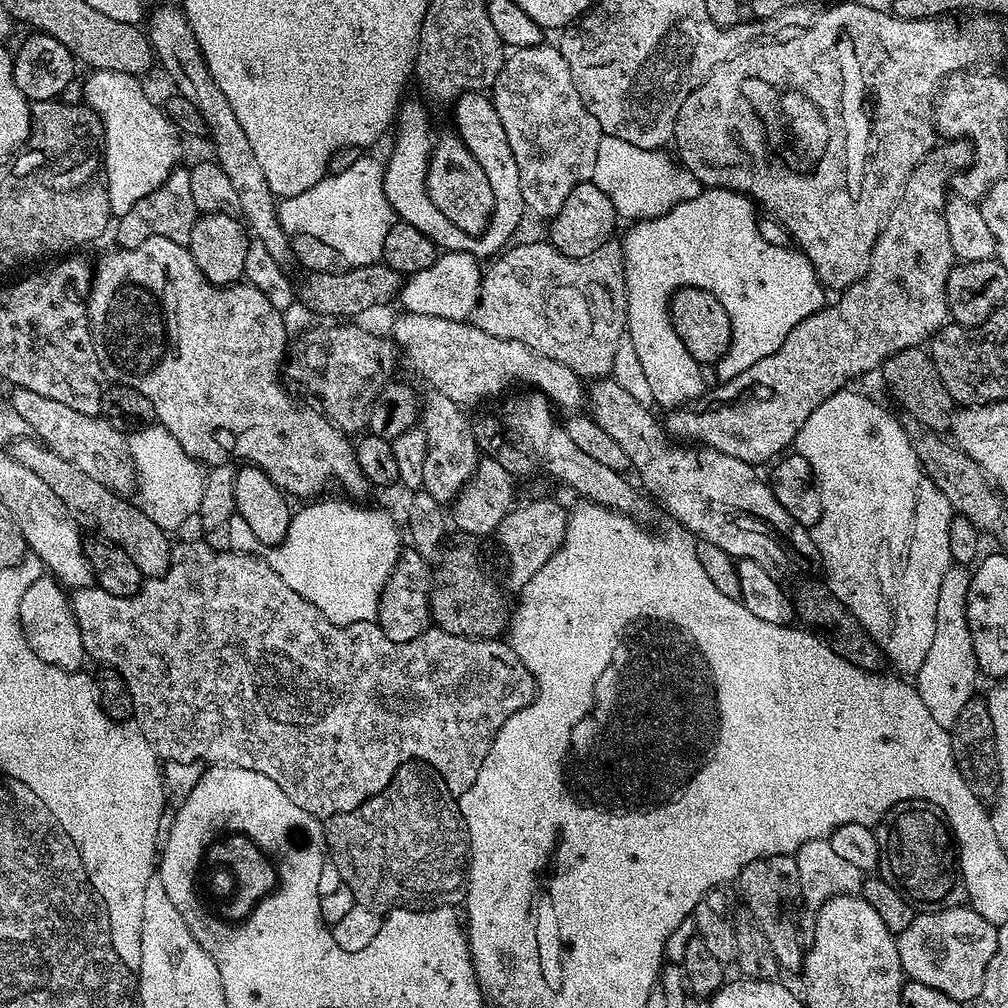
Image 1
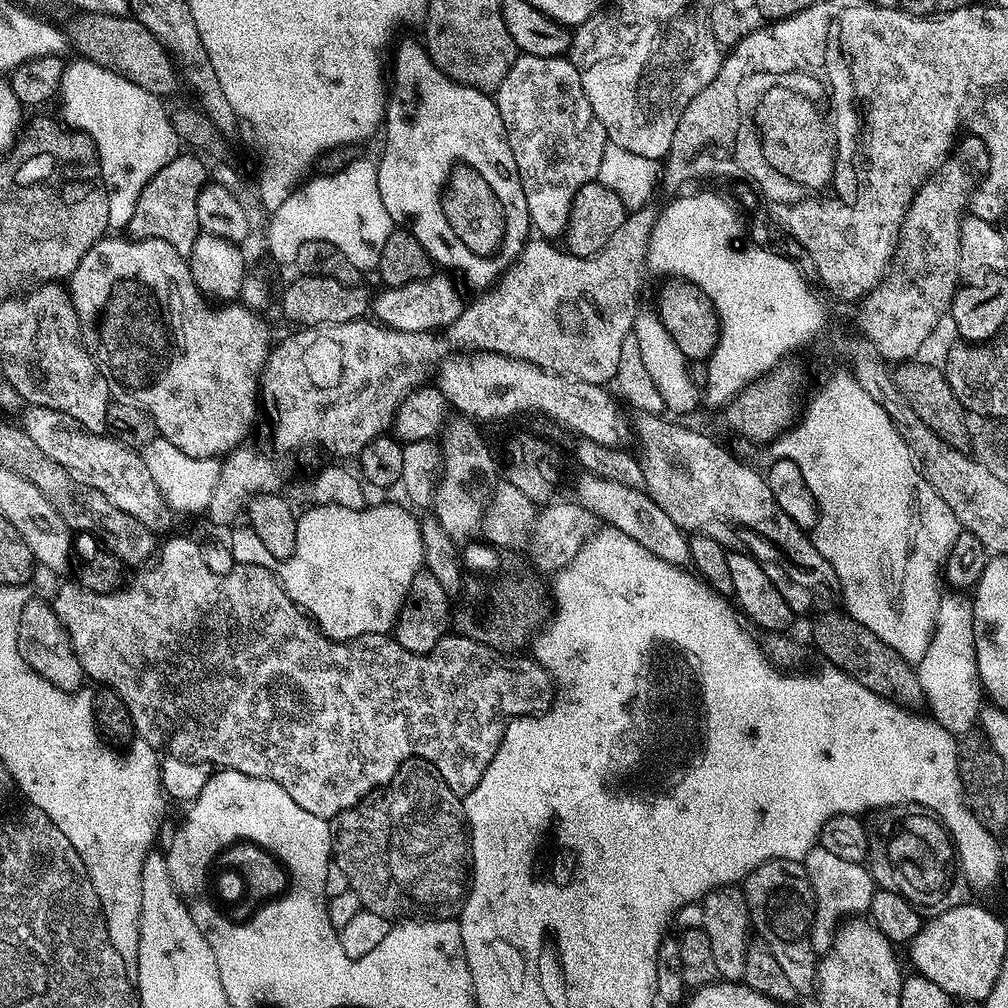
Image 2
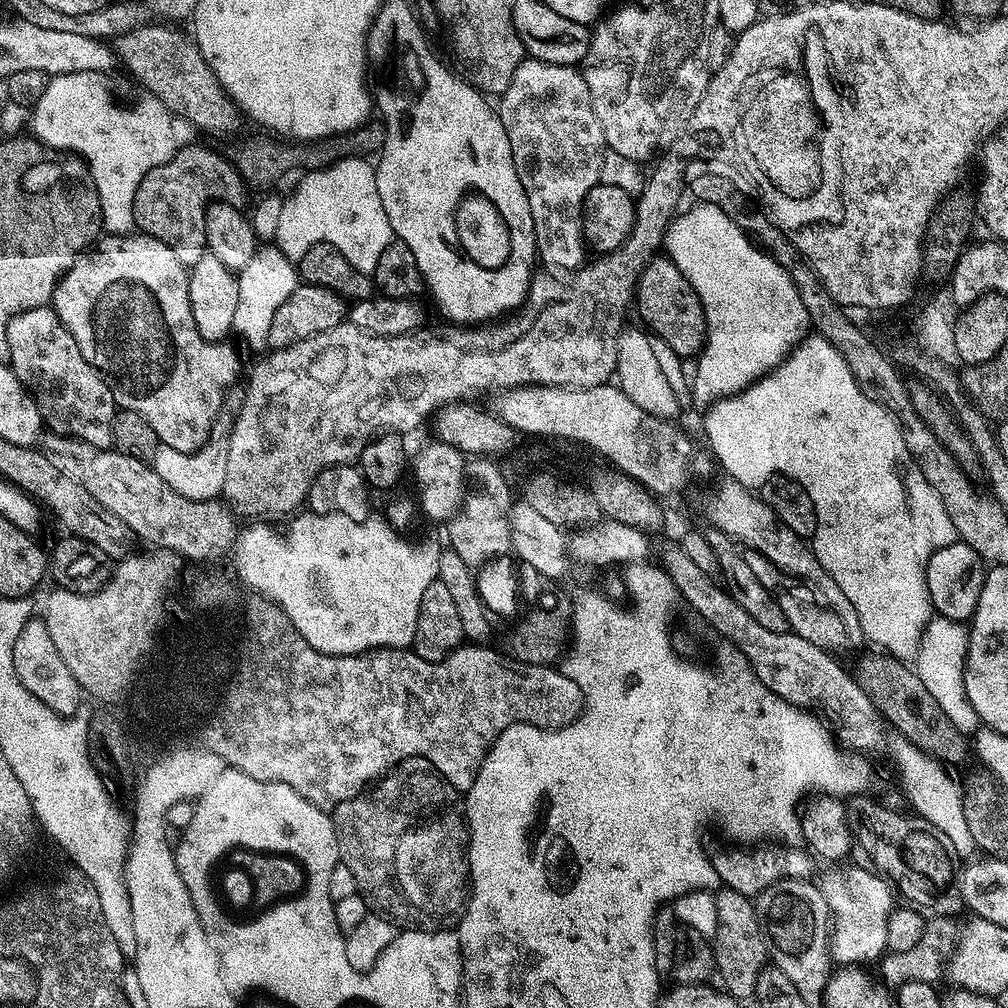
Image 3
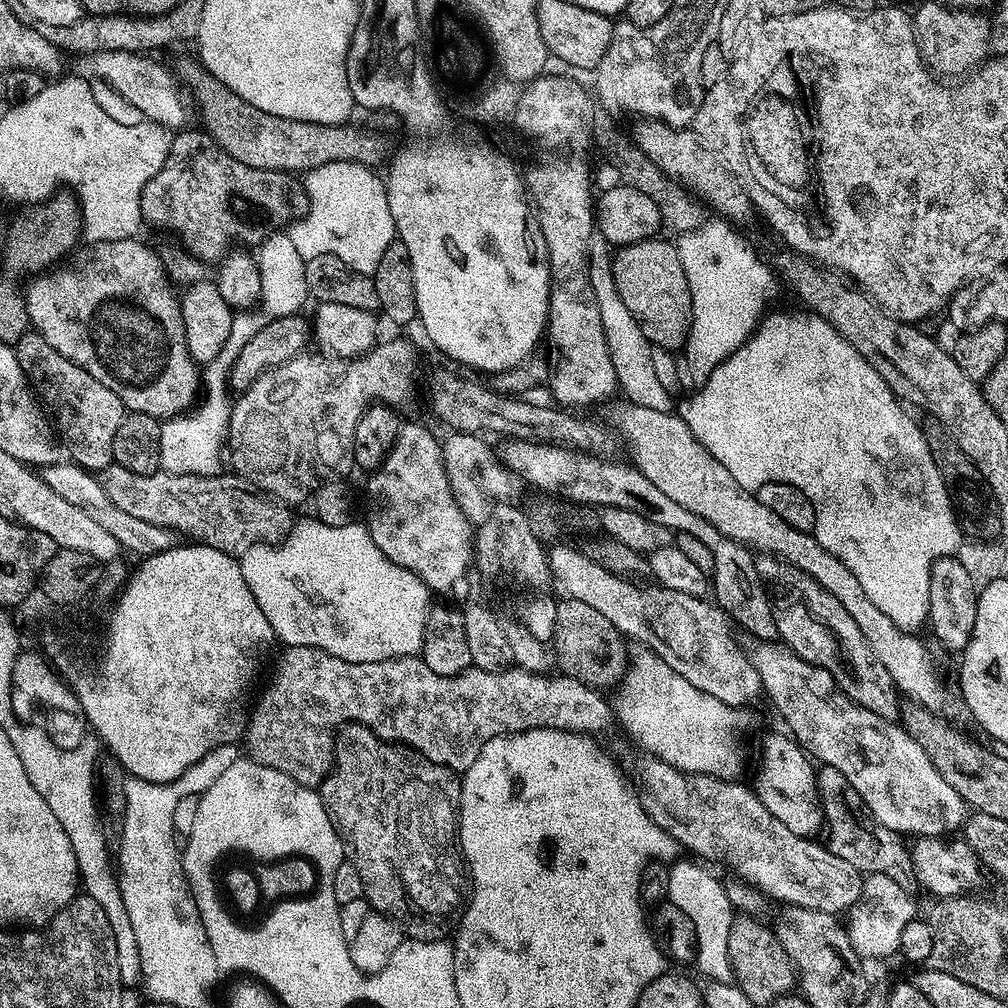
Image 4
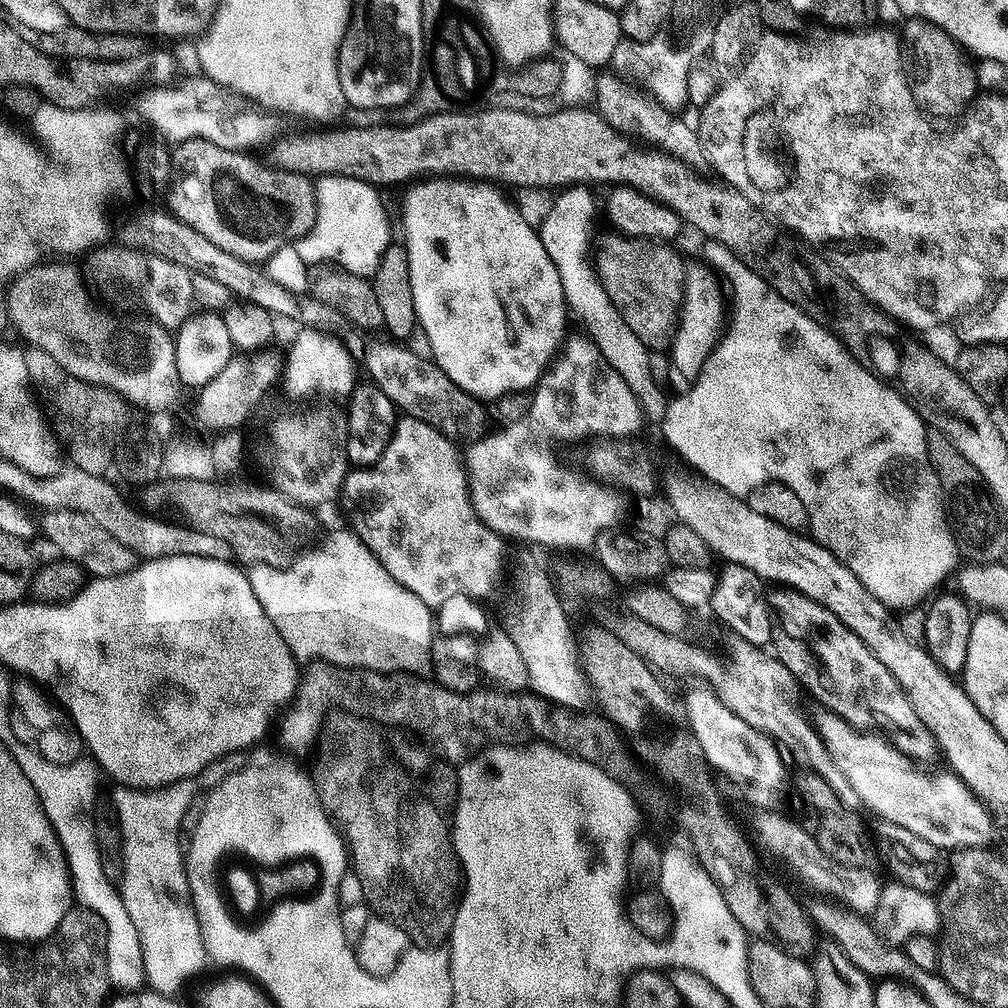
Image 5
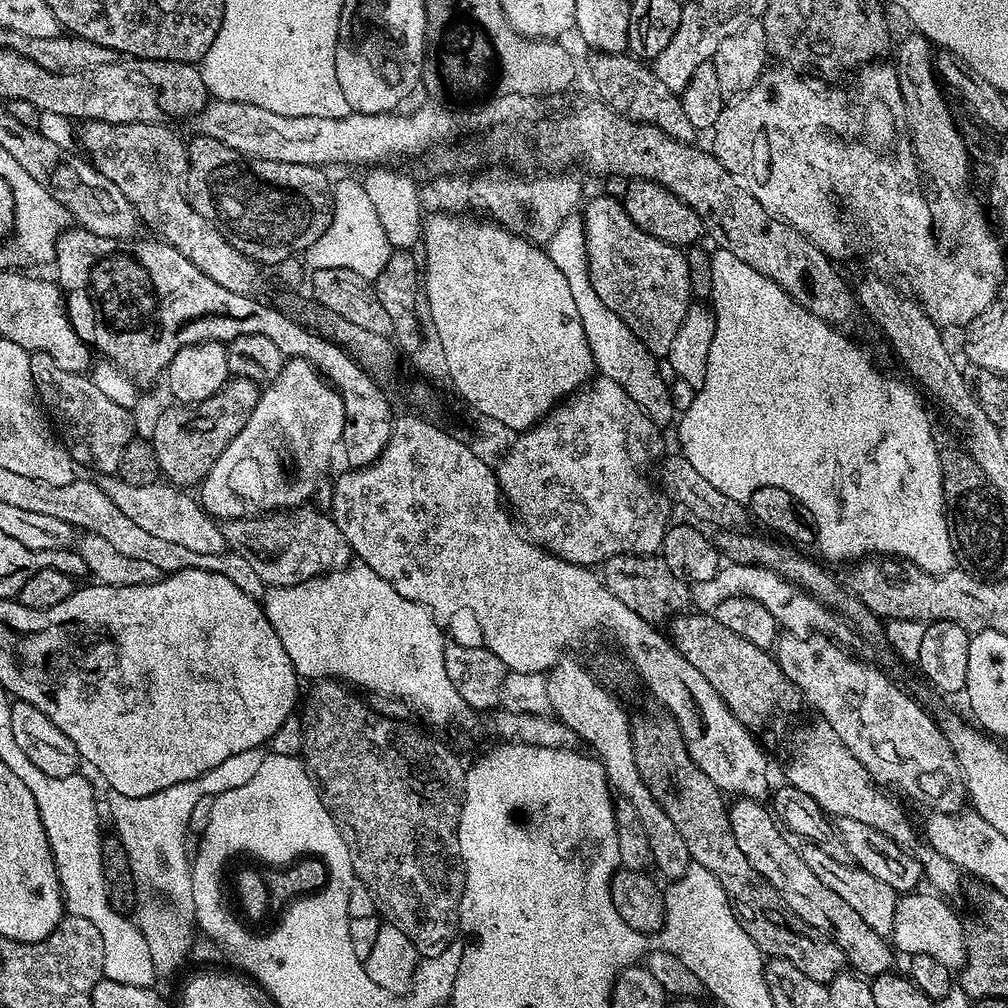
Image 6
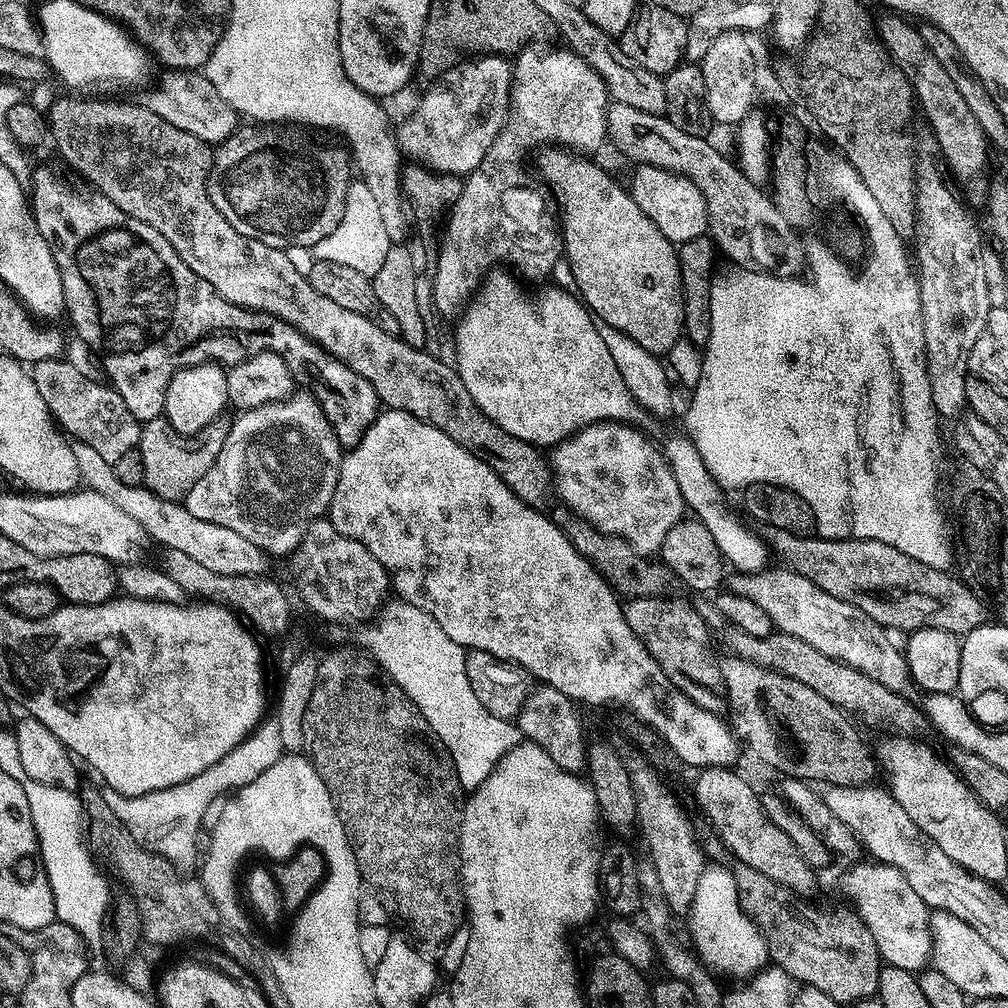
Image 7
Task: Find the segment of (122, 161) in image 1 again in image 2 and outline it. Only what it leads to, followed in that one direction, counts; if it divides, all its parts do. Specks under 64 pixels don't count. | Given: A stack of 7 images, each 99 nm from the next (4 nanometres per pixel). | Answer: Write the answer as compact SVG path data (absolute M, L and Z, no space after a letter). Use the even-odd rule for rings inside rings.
M77 58L73 64L69 63L62 74L62 82L58 93L60 112L64 115L63 123L69 129L85 132L96 147L100 159L100 176L104 180L104 188L108 191L108 205L110 206L109 229L127 229L130 218L134 214L134 206L138 194L142 194L142 186L166 166L181 151L180 140L174 134L172 117L169 109L164 109L165 101L155 96L150 90L142 90L125 76L119 76L114 70L103 68L85 58Z

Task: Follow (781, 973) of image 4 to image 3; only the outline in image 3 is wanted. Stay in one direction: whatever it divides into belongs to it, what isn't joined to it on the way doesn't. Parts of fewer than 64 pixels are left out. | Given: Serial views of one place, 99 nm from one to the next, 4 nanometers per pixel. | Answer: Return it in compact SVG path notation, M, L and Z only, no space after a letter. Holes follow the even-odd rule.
M721 887L715 893L717 904L717 928L714 933L716 972L724 979L723 991L741 1002L751 1001L756 994L758 974L769 963L768 941L758 922L753 897L733 888Z

